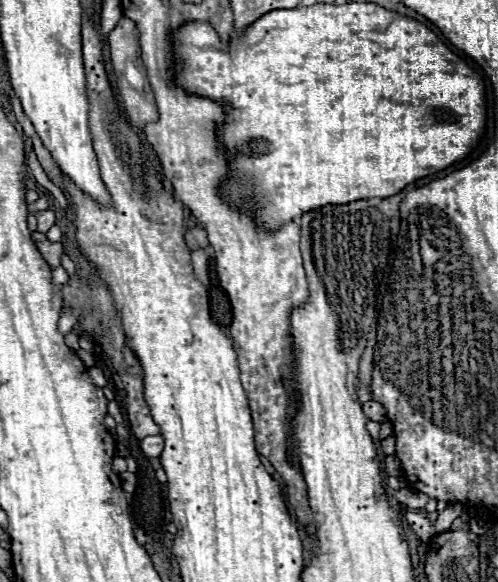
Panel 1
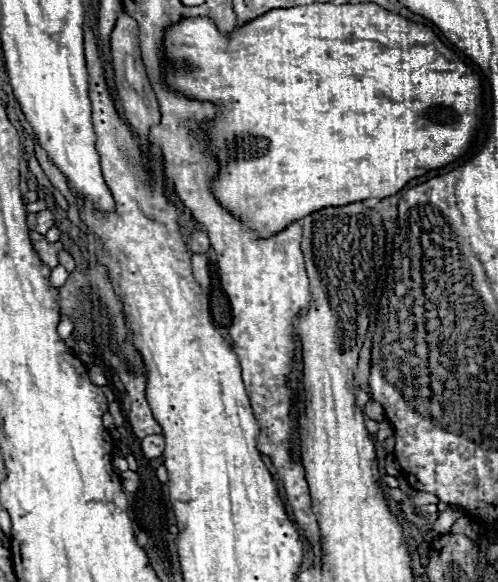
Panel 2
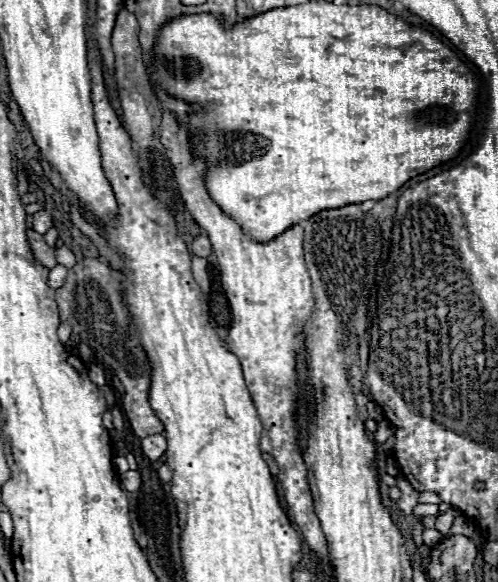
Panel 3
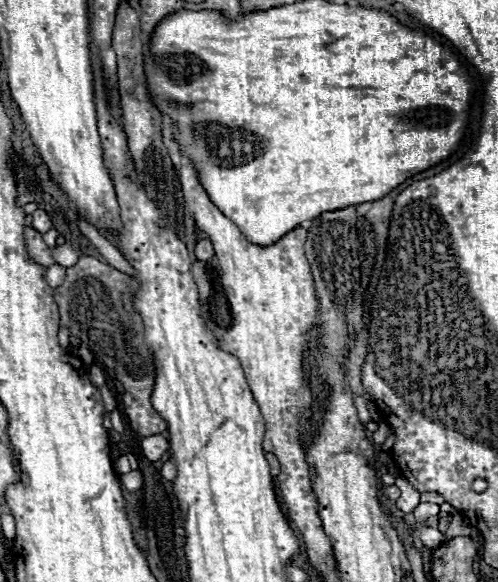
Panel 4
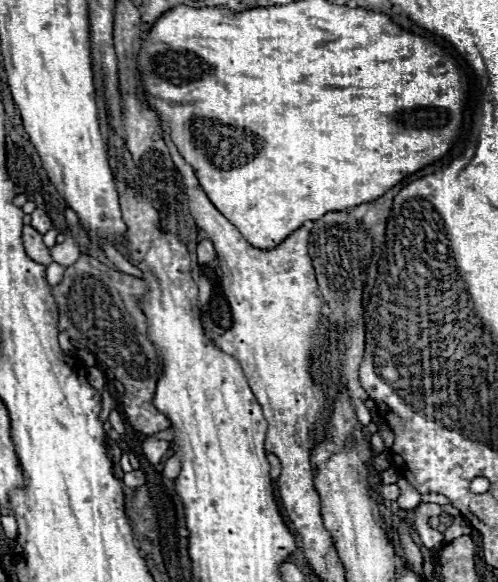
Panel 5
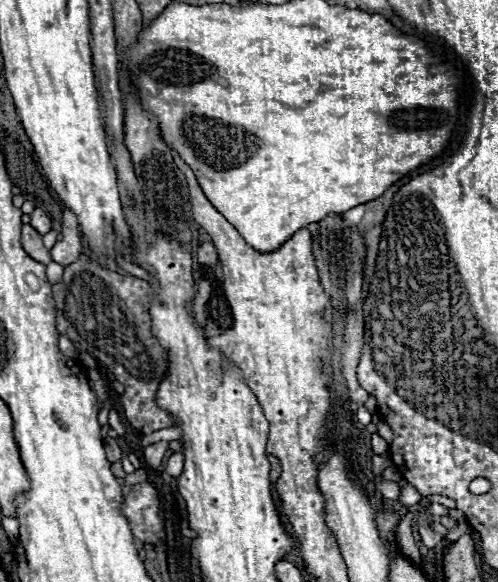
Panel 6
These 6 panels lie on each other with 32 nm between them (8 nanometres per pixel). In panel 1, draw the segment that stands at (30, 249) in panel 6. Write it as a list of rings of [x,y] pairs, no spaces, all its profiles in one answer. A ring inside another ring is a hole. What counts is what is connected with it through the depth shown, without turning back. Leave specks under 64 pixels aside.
[[[32,232],[32,240],[38,248],[38,252],[42,254],[42,258],[52,266],[60,266],[60,256],[62,256],[62,244],[60,242],[48,242],[48,238],[40,232]]]

